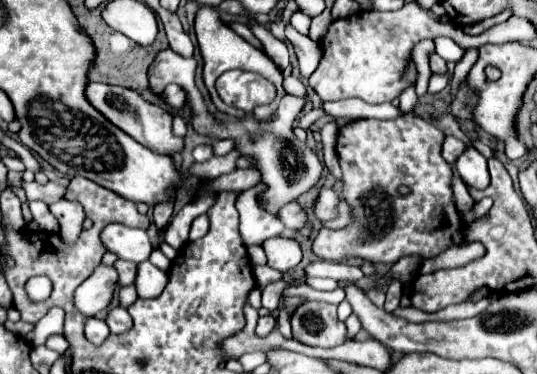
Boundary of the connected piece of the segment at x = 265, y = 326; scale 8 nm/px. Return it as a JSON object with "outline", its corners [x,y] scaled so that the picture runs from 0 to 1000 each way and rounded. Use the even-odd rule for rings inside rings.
{"outline":[[[505,842],[486,845],[480,853],[475,888],[480,898],[495,898],[514,872],[514,853]]]}

